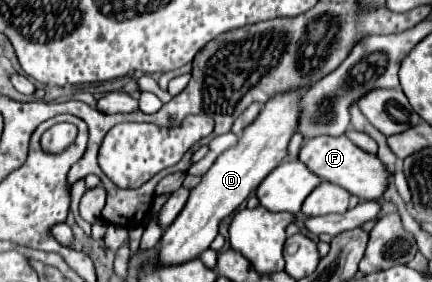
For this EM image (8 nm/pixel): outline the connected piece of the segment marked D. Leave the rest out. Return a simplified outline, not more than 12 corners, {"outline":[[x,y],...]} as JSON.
{"outline":[[278,94],[164,230],[156,266],[198,258],[286,158],[298,94]]}

